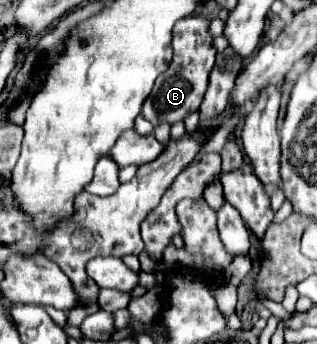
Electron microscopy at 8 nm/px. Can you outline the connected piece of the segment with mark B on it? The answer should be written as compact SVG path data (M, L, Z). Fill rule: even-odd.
M188 16L176 22L172 48L174 48L174 58L168 70L158 78L158 82L152 88L152 94L146 98L142 106L142 116L150 120L154 126L158 126L160 122L172 124L184 120L190 112L198 110L208 86L208 74L216 58L216 48L210 34L210 20L204 16Z

